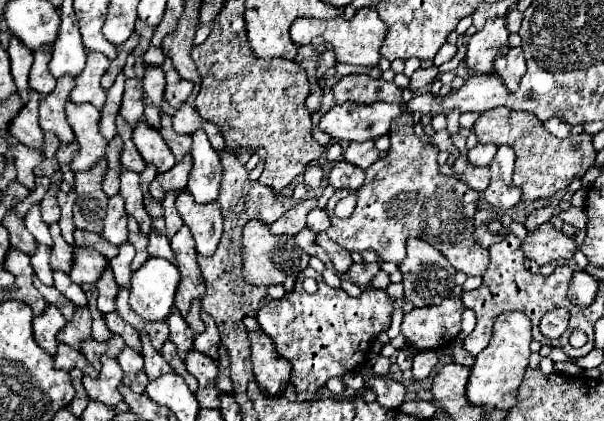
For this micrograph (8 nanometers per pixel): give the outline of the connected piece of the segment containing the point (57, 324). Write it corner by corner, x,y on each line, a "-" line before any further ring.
45,307
45,311
41,315
33,317
33,335
35,341
49,353
55,355
57,353
57,331
65,325
65,317
61,315
61,311
57,311
57,307

